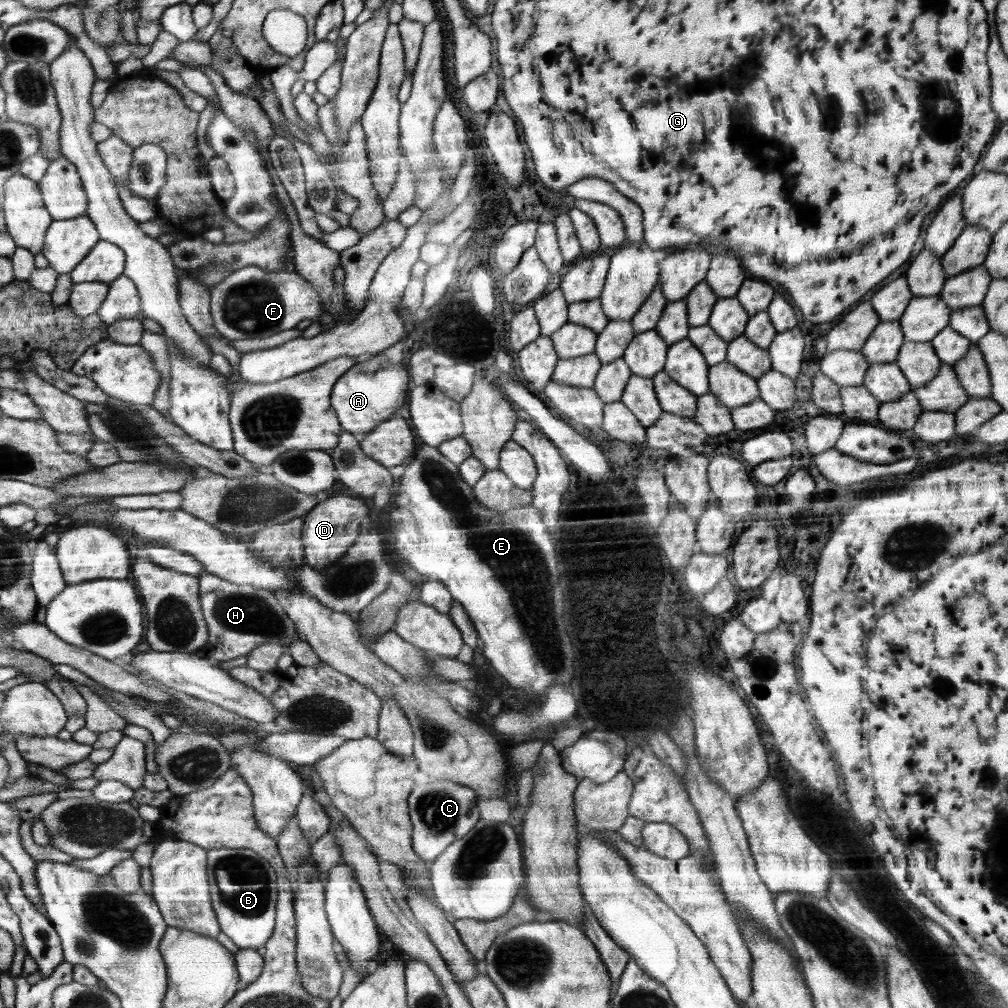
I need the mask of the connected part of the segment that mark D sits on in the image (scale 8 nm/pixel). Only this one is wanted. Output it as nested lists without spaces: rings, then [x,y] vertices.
[[[329,493],[324,502],[319,502],[303,516],[303,543],[307,553],[305,564],[316,571],[326,572],[326,568],[330,568],[355,543],[368,519],[367,514],[368,507],[362,498]]]

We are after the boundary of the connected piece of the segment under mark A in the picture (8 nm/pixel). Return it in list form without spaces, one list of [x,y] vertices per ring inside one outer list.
[[[385,356],[366,357],[362,363],[357,362],[352,369],[348,369],[344,378],[339,379],[340,386],[336,386],[336,394],[331,394],[331,405],[343,431],[359,437],[390,419],[406,402],[408,372],[400,363],[394,363]]]

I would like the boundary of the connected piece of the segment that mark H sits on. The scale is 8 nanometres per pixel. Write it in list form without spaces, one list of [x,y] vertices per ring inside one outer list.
[[[206,573],[199,579],[199,593],[203,617],[208,627],[209,650],[204,658],[216,666],[219,666],[219,662],[246,656],[259,644],[274,643],[289,647],[290,643],[302,638],[295,623],[269,590],[248,584],[234,584],[228,582],[228,579]]]

